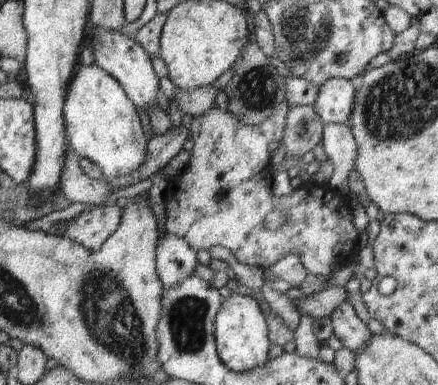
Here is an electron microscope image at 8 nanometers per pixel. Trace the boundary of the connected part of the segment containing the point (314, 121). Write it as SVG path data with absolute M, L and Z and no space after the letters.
M289 106L281 140L284 153L289 157L298 158L311 152L322 139L323 127L324 124L312 106Z

